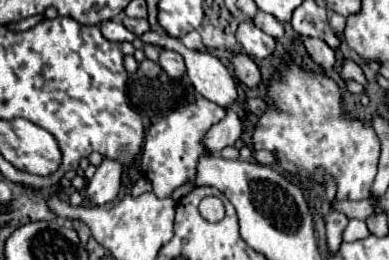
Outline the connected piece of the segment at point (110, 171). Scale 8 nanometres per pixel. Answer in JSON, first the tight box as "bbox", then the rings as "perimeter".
{"bbox":[84,159,122,205],"perimeter":[[[104,159],[84,191],[84,197],[90,201],[90,205],[112,203],[120,189],[120,175],[122,175],[122,165],[118,161]]]}

